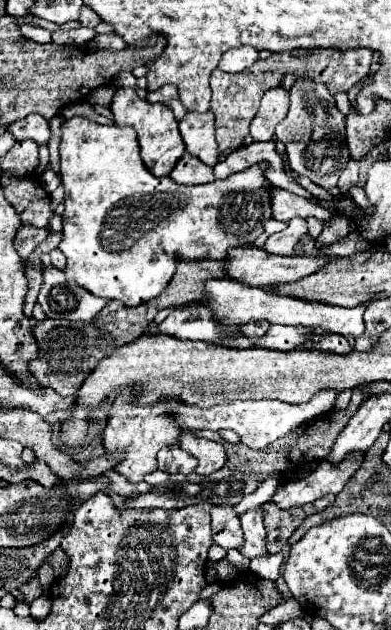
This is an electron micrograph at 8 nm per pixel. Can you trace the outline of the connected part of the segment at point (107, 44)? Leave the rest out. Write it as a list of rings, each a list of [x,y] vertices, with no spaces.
[[[111,33],[111,35],[97,35],[91,43],[93,43],[97,49],[115,49],[115,51],[127,47],[127,43],[121,41],[121,37],[117,37],[115,33]]]

